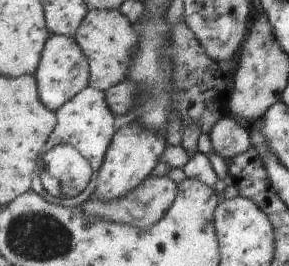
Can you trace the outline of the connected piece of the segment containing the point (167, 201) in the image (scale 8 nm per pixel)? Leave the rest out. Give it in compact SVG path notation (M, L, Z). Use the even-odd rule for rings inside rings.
M167 175L163 177L149 177L137 189L134 189L125 197L122 196L117 201L100 202L92 196L89 201L86 201L81 206L84 208L84 213L88 221L100 217L109 219L113 223L132 225L139 229L149 229L167 216L168 211L176 201L176 195L178 193L178 186Z

